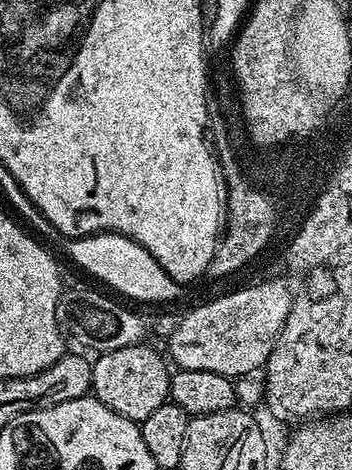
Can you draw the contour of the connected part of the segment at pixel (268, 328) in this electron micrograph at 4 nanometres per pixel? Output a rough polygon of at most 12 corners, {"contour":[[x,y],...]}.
{"contour":[[278,278],[188,311],[180,370],[257,375],[293,303]]}

